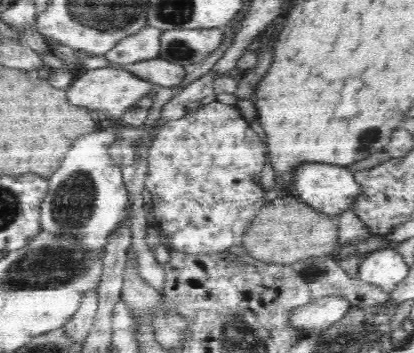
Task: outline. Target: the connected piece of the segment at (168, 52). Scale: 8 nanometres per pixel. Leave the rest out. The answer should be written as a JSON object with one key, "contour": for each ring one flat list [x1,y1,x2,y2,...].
{"contour":[[223,27,205,30,178,28,165,31,161,35,158,57,184,68,207,59,215,49,219,49,223,37]]}

